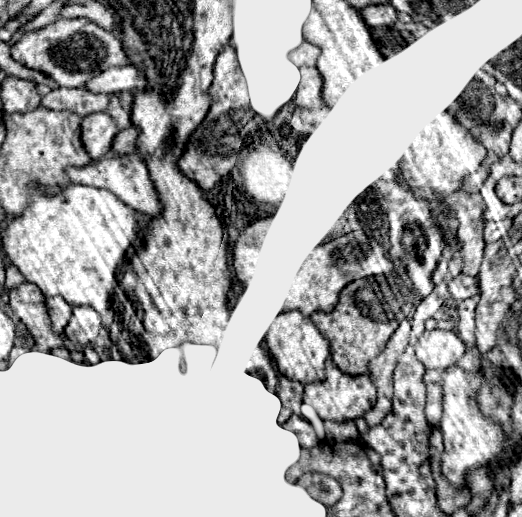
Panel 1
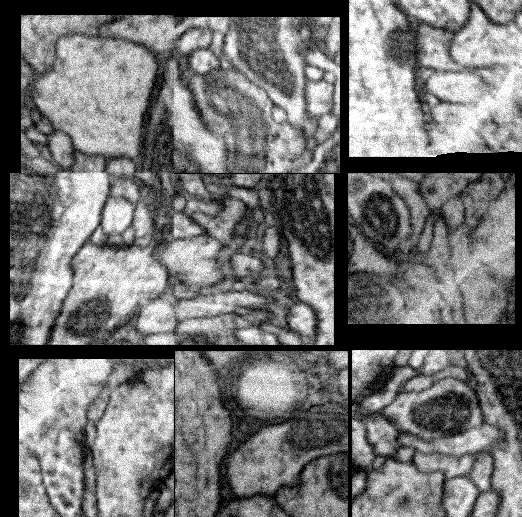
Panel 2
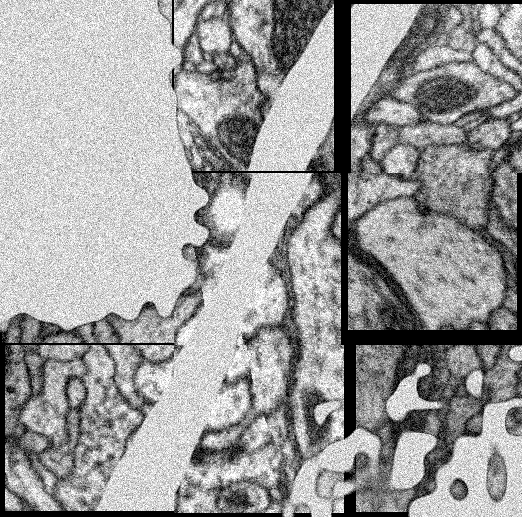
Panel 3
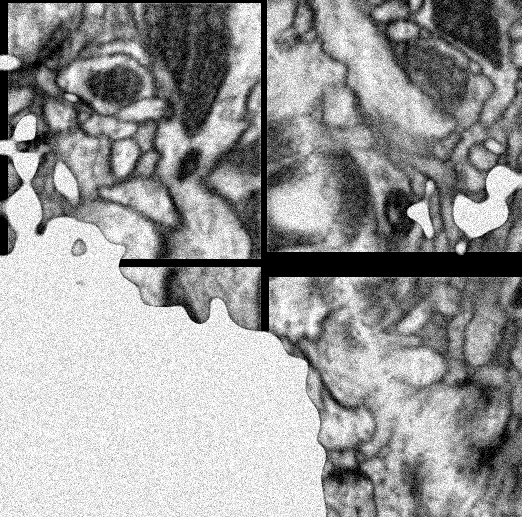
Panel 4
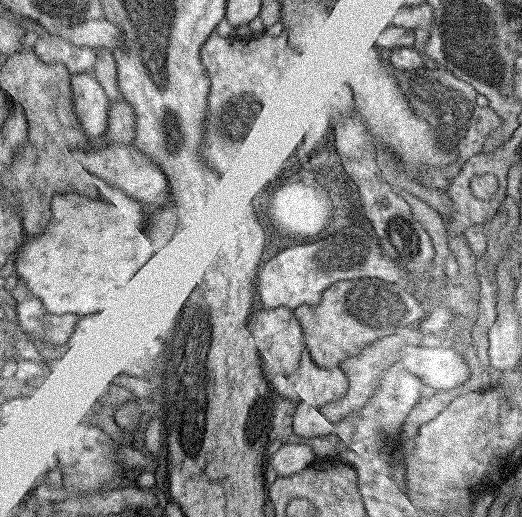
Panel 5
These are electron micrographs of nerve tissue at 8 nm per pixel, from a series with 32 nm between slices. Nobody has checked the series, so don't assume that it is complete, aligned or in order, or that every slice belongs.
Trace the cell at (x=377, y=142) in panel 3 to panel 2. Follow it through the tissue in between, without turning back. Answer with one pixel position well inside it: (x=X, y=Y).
(x=481, y=475)

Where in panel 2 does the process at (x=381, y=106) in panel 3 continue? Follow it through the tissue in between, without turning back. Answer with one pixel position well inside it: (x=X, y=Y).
(x=474, y=442)

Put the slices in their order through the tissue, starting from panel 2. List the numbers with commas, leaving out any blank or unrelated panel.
2, 5, 4, 1, 3

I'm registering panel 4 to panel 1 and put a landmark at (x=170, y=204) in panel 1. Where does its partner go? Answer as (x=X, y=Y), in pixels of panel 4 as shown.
(x=193, y=217)

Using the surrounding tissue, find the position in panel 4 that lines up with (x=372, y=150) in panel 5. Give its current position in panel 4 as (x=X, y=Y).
(x=367, y=121)

